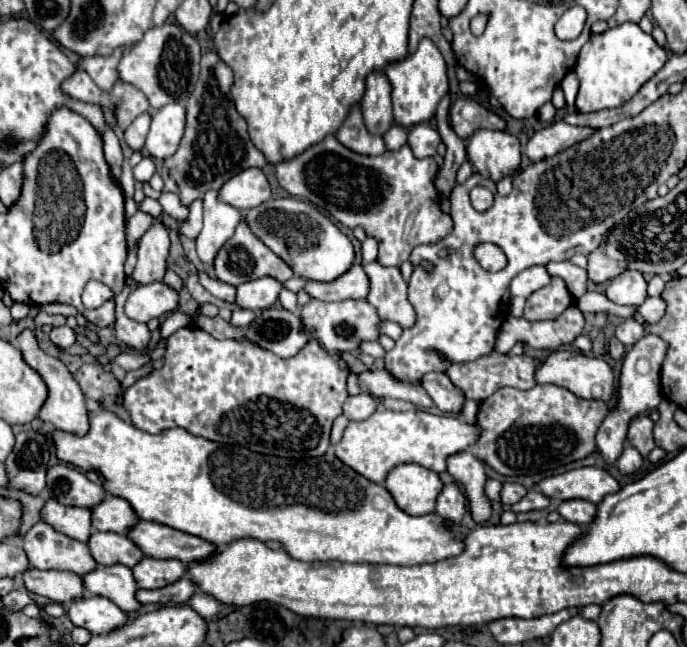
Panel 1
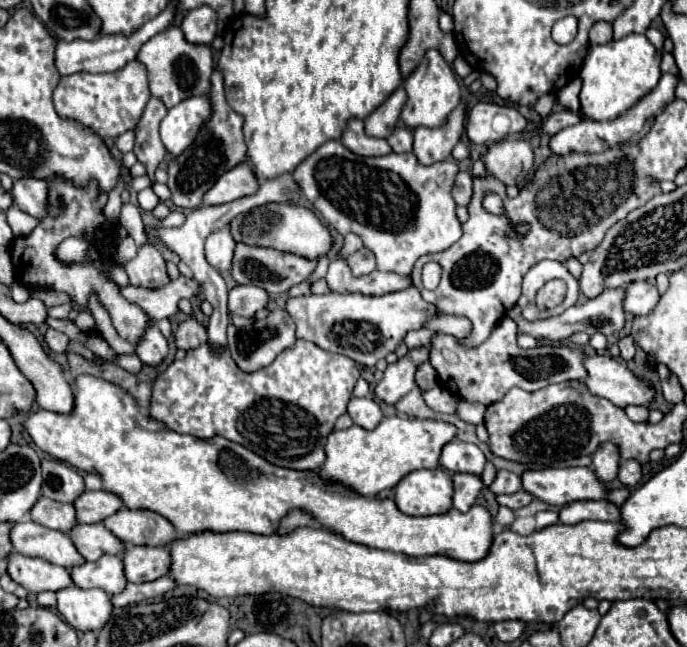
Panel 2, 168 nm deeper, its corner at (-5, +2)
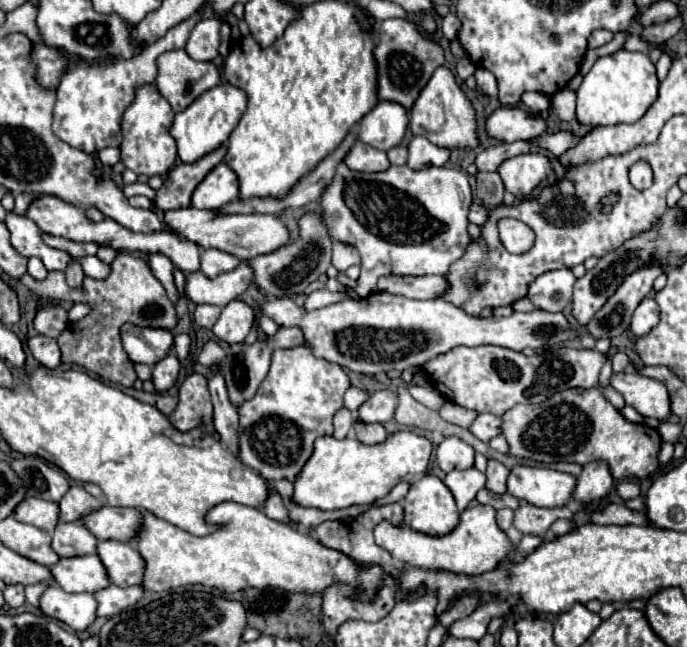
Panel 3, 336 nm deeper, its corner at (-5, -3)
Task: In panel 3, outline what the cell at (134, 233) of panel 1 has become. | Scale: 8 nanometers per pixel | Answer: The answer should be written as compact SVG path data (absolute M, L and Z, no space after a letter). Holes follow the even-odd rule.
M180 208L180 210L168 210L164 214L164 222L182 234L184 238L196 242L202 248L218 248L228 254L238 256L240 260L250 260L260 254L276 252L278 248L292 242L288 226L272 214L232 214L232 216L220 216L212 210L198 210L198 208Z

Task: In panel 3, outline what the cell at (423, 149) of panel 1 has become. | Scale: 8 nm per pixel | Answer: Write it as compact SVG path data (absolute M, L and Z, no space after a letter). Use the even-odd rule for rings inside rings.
M414 136L408 144L408 152L410 152L408 166L412 170L420 170L426 166L444 166L450 158L448 148L440 148L424 136Z

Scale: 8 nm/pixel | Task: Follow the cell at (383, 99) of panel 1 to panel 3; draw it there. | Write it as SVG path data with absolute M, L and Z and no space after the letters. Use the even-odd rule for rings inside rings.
M382 100L358 122L358 138L386 152L402 142L406 126L408 110L398 102Z

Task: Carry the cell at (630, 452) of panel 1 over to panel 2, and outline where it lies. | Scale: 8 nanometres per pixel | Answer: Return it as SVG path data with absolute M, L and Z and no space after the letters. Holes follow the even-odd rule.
M622 461L620 471L618 471L618 479L622 481L622 485L626 487L636 487L642 479L642 471L640 471L640 463L638 461Z

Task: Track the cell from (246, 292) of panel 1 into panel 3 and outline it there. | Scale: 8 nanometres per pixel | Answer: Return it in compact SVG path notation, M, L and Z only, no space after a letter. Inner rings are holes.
M232 300L222 308L222 314L212 330L226 344L236 344L248 336L252 322L254 308L244 300Z

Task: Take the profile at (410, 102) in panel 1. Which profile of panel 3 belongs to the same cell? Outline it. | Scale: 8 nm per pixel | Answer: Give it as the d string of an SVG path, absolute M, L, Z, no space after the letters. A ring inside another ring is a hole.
M440 66L434 70L432 78L428 84L422 88L420 96L416 98L412 110L410 110L410 130L412 134L426 136L430 142L434 142L440 148L474 148L478 144L476 138L476 120L474 120L474 110L456 84L454 74Z

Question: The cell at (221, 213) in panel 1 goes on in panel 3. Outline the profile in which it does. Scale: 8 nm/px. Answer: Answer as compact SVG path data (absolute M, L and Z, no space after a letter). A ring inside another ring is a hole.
M206 248L202 252L202 256L200 256L200 262L202 262L202 272L208 278L216 278L218 274L236 270L238 264L240 264L240 258L236 258L236 256L228 254L228 252L216 250L216 248Z

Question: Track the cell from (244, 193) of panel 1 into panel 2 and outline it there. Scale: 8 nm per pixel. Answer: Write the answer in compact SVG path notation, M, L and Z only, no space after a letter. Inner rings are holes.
M238 163L232 171L226 171L206 191L202 205L222 205L258 191L258 179L248 163Z

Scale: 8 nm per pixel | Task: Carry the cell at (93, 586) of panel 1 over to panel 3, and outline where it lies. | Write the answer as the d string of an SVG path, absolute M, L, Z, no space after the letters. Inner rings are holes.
M96 554L60 558L50 572L56 584L66 592L100 592L112 584L102 560Z

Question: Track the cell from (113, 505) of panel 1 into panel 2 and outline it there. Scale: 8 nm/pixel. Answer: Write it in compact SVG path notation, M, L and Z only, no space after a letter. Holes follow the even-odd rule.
M84 491L72 505L76 507L78 523L98 523L116 513L122 507L122 499L108 491Z

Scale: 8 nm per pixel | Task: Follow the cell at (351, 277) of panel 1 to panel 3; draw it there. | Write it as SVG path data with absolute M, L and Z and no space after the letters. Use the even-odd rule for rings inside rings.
M384 276L378 280L378 292L388 292L406 298L436 298L444 292L444 276Z

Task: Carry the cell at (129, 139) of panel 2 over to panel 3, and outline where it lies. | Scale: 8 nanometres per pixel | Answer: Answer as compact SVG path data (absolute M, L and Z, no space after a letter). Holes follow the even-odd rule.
M104 148L96 156L104 166L114 166L120 160L120 148Z

